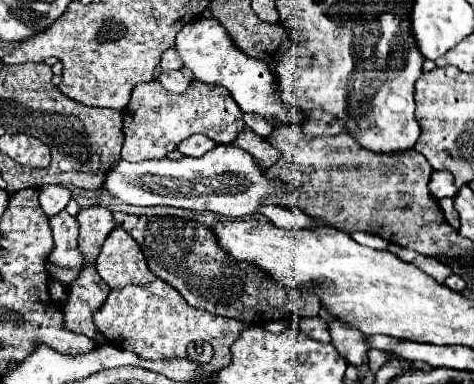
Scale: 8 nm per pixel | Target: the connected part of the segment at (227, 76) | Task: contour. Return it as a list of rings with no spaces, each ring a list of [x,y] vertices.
[[[199,18],[191,24],[185,24],[175,38],[175,50],[179,52],[183,66],[191,70],[195,80],[203,84],[217,84],[227,88],[243,112],[257,112],[263,118],[273,118],[277,120],[277,126],[301,124],[301,120],[305,118],[303,112],[291,108],[281,100],[281,88],[275,82],[273,74],[269,72],[267,64],[243,56],[243,52],[239,52],[231,42],[231,38],[227,38],[225,28],[217,20]]]

